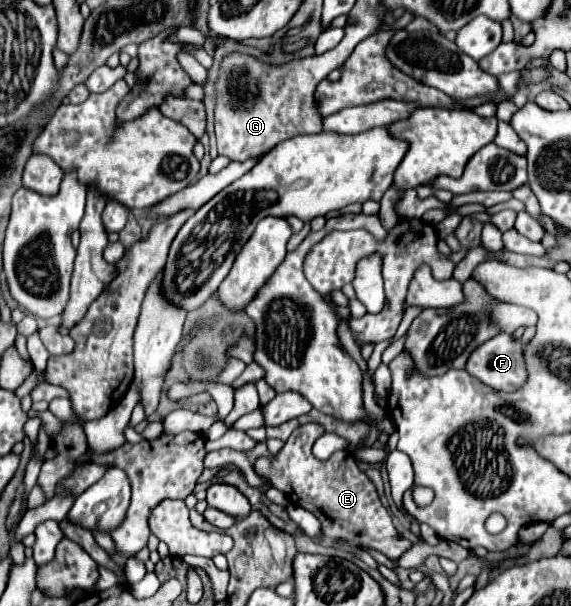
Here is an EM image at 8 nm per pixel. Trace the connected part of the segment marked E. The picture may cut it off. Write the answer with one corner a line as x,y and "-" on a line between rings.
300,425
286,441
282,453
278,453
274,459
256,461
256,473
268,477
276,489
286,493
290,499
296,499
300,507
308,509
320,519
324,533
322,545
330,547
336,539
344,539
348,541
348,545
364,549
370,547
384,553
390,559
398,559
408,547
412,547
412,543
396,533
386,507
378,499
374,483
366,477
364,471
360,471
354,455
348,451
332,455
328,461
316,459
312,455
312,445
318,439
318,435
324,435
322,425

